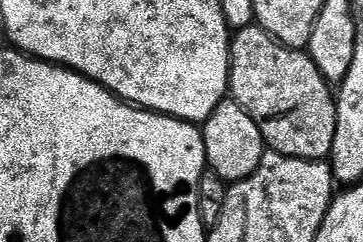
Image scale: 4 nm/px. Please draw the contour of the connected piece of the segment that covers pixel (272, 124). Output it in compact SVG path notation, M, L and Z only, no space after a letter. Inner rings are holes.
M259 25L240 28L231 39L231 66L229 90L232 102L241 106L259 125L266 148L287 159L312 159L325 161L333 154L335 125L337 124L337 101L334 88L316 67L312 57L301 49L285 47Z

